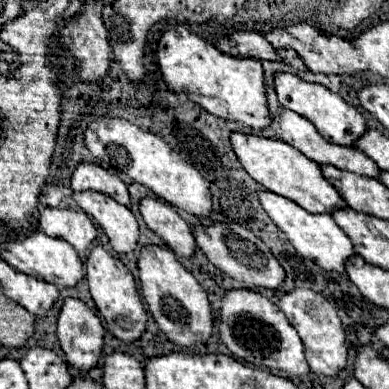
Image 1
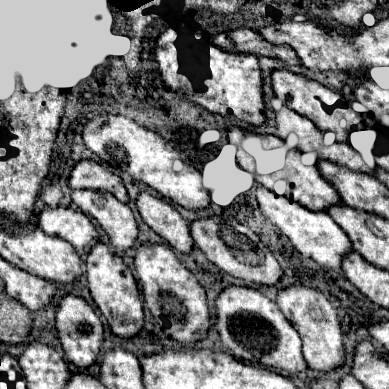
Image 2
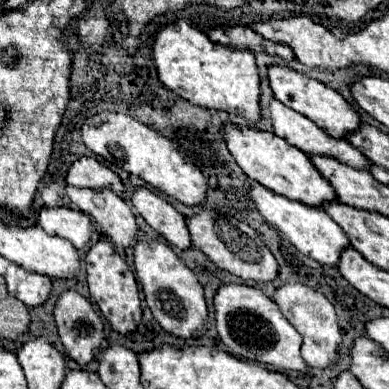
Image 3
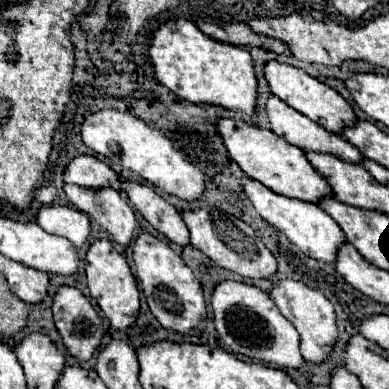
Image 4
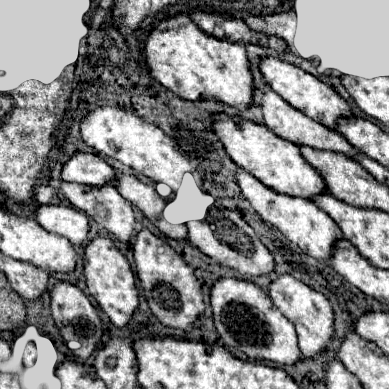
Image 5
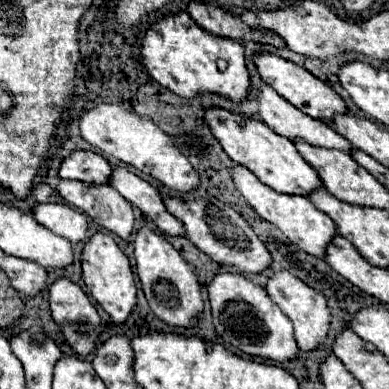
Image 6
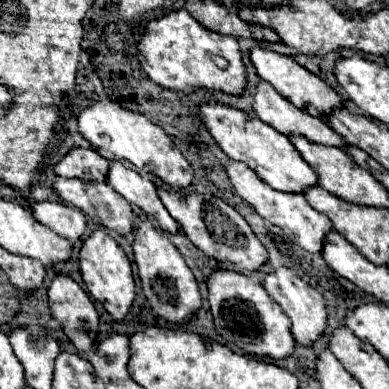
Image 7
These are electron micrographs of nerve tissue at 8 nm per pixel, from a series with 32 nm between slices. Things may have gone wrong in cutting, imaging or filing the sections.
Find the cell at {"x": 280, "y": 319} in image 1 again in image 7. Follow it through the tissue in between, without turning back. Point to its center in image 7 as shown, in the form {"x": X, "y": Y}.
{"x": 244, "y": 314}

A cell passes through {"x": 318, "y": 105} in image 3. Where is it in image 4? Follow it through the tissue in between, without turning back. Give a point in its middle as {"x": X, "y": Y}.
{"x": 305, "y": 94}

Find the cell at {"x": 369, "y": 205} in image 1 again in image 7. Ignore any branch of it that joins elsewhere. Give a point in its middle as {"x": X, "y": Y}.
{"x": 341, "y": 176}

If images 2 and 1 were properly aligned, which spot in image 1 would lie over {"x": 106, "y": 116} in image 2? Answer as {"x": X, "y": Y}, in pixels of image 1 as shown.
{"x": 106, "y": 116}

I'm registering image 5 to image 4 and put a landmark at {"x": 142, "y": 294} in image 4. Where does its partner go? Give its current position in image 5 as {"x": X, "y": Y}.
{"x": 142, "y": 294}

